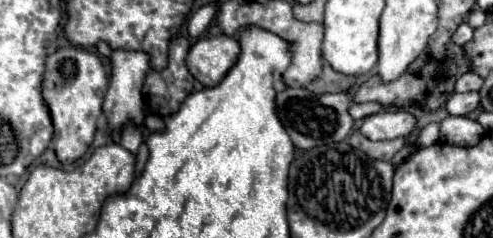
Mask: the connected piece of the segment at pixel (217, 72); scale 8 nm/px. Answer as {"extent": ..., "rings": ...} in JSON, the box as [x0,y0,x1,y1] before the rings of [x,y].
{"extent":[187,33,239,87],"rings":[[[221,33],[217,37],[203,37],[191,47],[187,69],[203,87],[215,87],[235,65],[239,51],[239,41],[229,35]]]}

